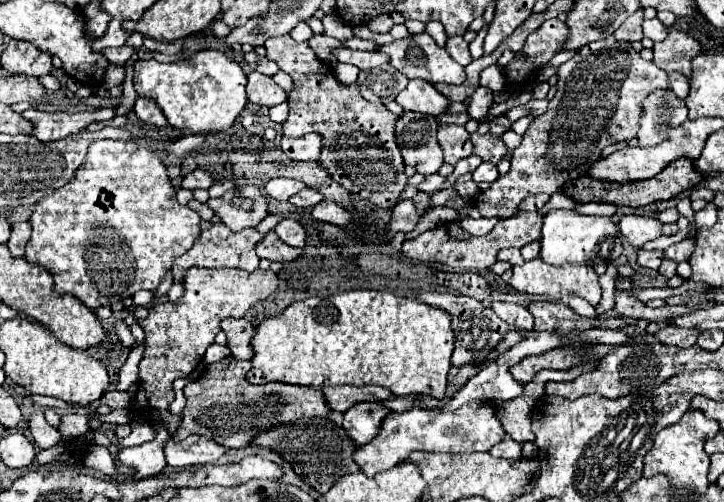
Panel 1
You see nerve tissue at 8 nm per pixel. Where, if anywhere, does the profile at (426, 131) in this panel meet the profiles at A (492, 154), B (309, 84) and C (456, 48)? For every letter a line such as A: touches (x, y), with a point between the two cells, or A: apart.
A: apart
B: touches (397, 143)
C: apart

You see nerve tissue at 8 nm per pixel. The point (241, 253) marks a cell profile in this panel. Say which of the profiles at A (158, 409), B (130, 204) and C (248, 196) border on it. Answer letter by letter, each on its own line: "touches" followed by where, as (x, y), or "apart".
A: touches (217, 268)
B: touches (185, 251)
C: touches (236, 231)

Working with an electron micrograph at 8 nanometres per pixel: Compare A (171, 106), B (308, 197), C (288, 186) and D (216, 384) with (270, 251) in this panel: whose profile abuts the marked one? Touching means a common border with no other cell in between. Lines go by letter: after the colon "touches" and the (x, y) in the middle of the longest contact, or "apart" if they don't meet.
A: apart
B: apart
C: apart
D: apart

